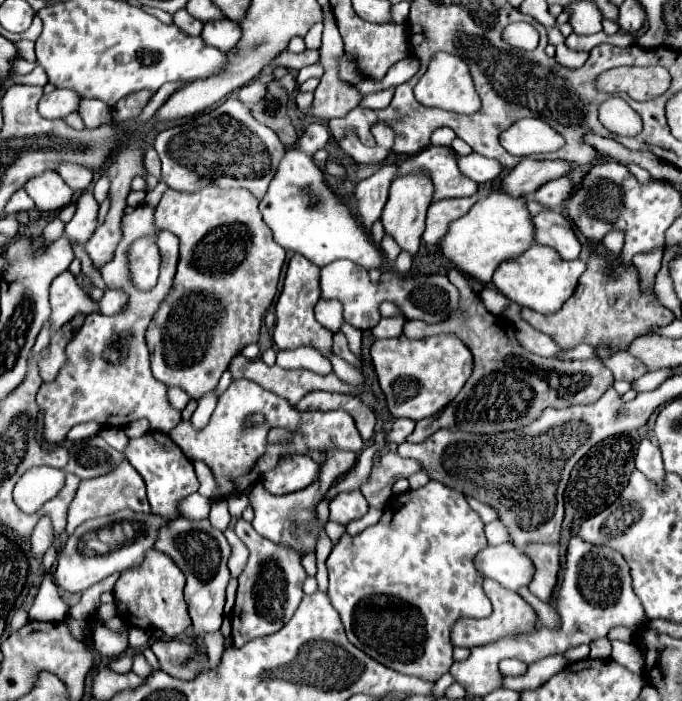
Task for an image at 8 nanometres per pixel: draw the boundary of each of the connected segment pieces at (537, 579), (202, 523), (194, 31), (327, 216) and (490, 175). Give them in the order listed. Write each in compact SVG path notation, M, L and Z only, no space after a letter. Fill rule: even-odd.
M528 543L522 551L530 555L530 561L536 567L534 579L530 581L528 589L542 601L550 601L552 589L556 585L556 575L560 569L560 555L558 545L554 543Z
M178 517L158 529L158 537L154 543L154 549L166 553L178 569L186 575L186 603L192 619L192 643L202 653L206 653L206 645L202 641L202 635L214 633L222 625L222 613L224 613L224 591L230 579L230 571L226 567L230 559L230 545L224 539L222 531L212 527L208 519L192 521L186 517Z
M180 9L174 13L174 25L180 27L186 35L200 35L202 27L204 27L204 23L194 19L186 9Z
M310 123L298 143L286 149L270 187L260 201L260 213L264 223L272 229L274 241L286 251L296 251L324 267L336 259L350 259L366 269L380 267L382 253L372 245L370 233L366 233L354 219L346 201L336 197L324 183L322 171L314 165L312 155L330 141L330 129L326 123Z
M470 153L470 155L458 155L456 157L458 161L458 167L460 171L470 177L472 181L476 183L488 183L488 181L494 181L500 177L500 163L494 161L494 159L488 159L484 155L478 155L478 153Z

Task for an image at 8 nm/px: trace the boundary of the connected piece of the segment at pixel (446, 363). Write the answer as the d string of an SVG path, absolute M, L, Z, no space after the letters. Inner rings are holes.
M404 335L396 339L380 339L372 344L370 356L388 411L394 417L408 417L414 421L440 413L472 375L472 355L454 335L436 335L418 341Z

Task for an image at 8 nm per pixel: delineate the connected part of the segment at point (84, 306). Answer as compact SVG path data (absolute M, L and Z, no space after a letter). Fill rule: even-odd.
M70 271L60 273L50 285L50 333L54 335L60 327L78 313L92 313L94 301L76 285L76 279Z

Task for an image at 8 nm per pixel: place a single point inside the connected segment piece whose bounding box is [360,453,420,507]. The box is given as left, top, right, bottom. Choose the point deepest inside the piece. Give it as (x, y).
(390, 467)

